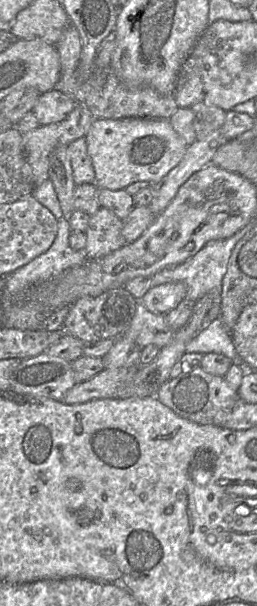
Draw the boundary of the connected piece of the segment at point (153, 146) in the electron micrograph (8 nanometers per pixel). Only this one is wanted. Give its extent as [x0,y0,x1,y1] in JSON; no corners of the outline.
[84,119,188,190]

